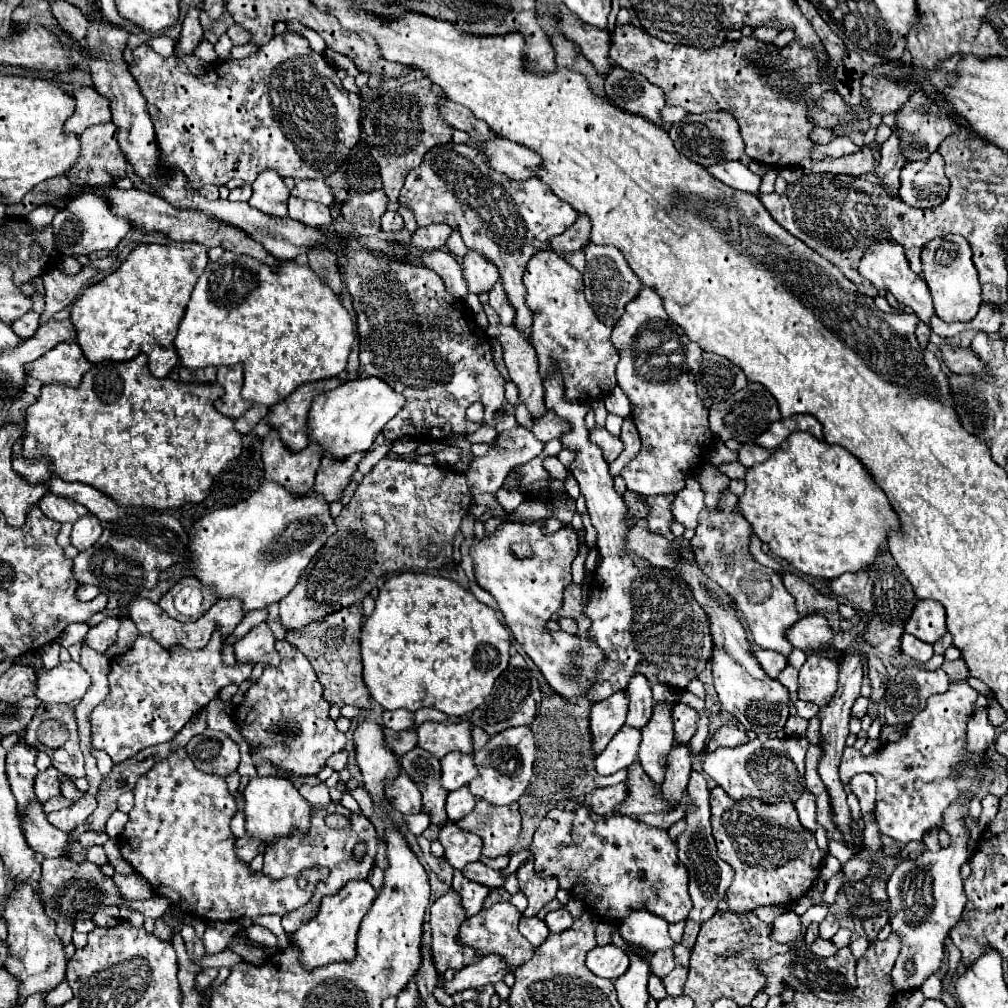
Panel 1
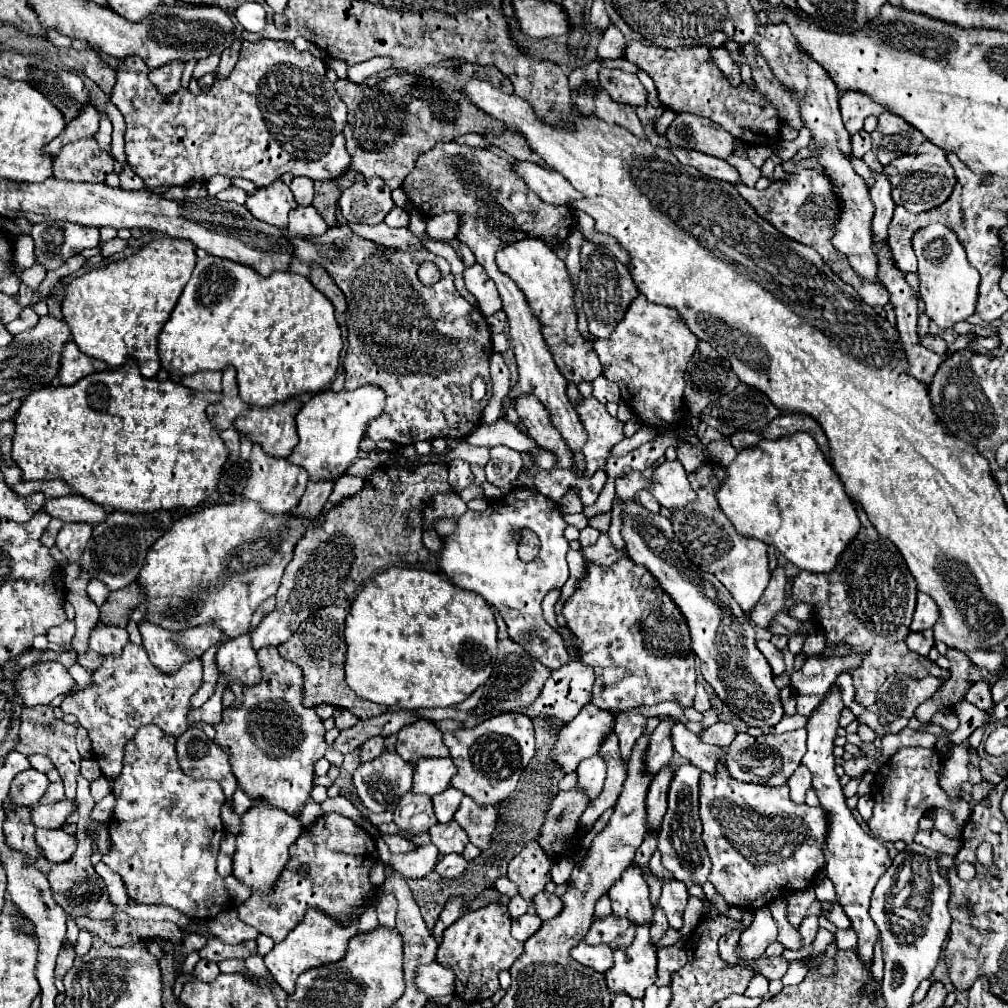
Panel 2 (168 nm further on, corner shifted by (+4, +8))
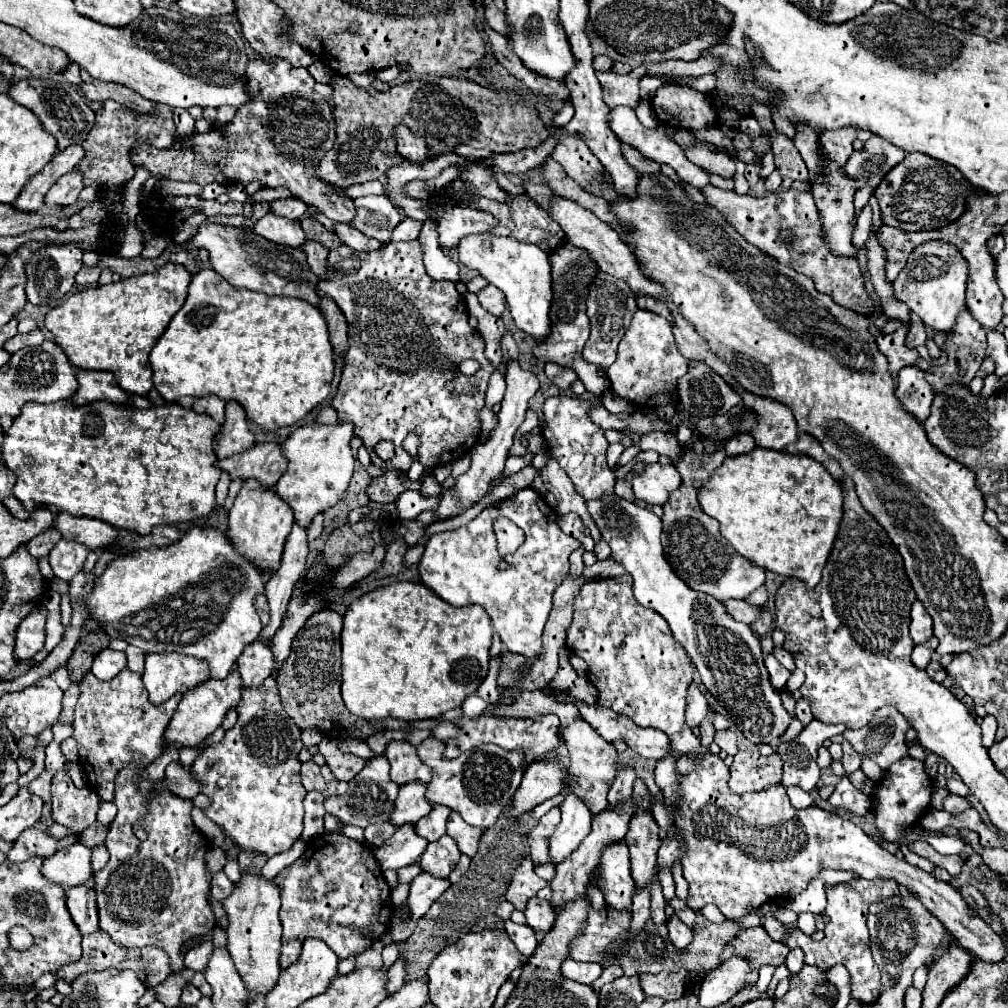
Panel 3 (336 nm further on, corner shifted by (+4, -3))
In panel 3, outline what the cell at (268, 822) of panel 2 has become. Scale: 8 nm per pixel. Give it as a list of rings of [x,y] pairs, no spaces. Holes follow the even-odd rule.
[[[251,868],[241,872],[241,880],[235,884],[231,896],[223,900],[223,906],[229,916],[227,926],[227,950],[245,980],[245,986],[259,992],[269,992],[279,978],[279,950],[281,950],[281,888],[273,878],[265,878],[261,870],[253,872]]]

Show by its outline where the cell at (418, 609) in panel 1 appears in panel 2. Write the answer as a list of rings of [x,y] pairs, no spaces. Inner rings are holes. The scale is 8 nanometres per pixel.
[[[391,567],[375,575],[353,601],[345,623],[345,643],[345,679],[357,697],[397,709],[453,707],[489,679],[497,657],[497,623],[491,605],[481,595],[459,591],[439,573]]]

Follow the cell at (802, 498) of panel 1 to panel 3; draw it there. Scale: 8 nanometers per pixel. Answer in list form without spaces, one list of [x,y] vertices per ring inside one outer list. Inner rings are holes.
[[[757,448],[737,458],[725,458],[719,470],[699,488],[701,508],[715,520],[719,520],[721,534],[729,544],[753,564],[763,566],[783,576],[801,578],[807,586],[817,586],[821,572],[829,560],[829,552],[835,544],[839,524],[843,520],[843,496],[833,476],[813,458],[803,454],[783,454],[777,450]]]

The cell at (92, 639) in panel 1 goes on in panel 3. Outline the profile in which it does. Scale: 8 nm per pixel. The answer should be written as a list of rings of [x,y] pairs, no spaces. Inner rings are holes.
[[[105,648],[97,654],[97,658],[93,660],[93,668],[91,672],[99,678],[99,680],[111,680],[115,678],[121,668],[127,664],[127,656],[125,652],[119,652],[119,650],[111,650],[111,648]]]

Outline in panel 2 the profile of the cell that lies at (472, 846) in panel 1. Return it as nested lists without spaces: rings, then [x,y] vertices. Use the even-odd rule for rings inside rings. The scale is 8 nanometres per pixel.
[[[449,821],[449,823],[437,823],[429,829],[431,835],[431,843],[439,849],[441,855],[447,853],[463,853],[465,845],[469,843],[467,833],[459,827],[457,821]]]

